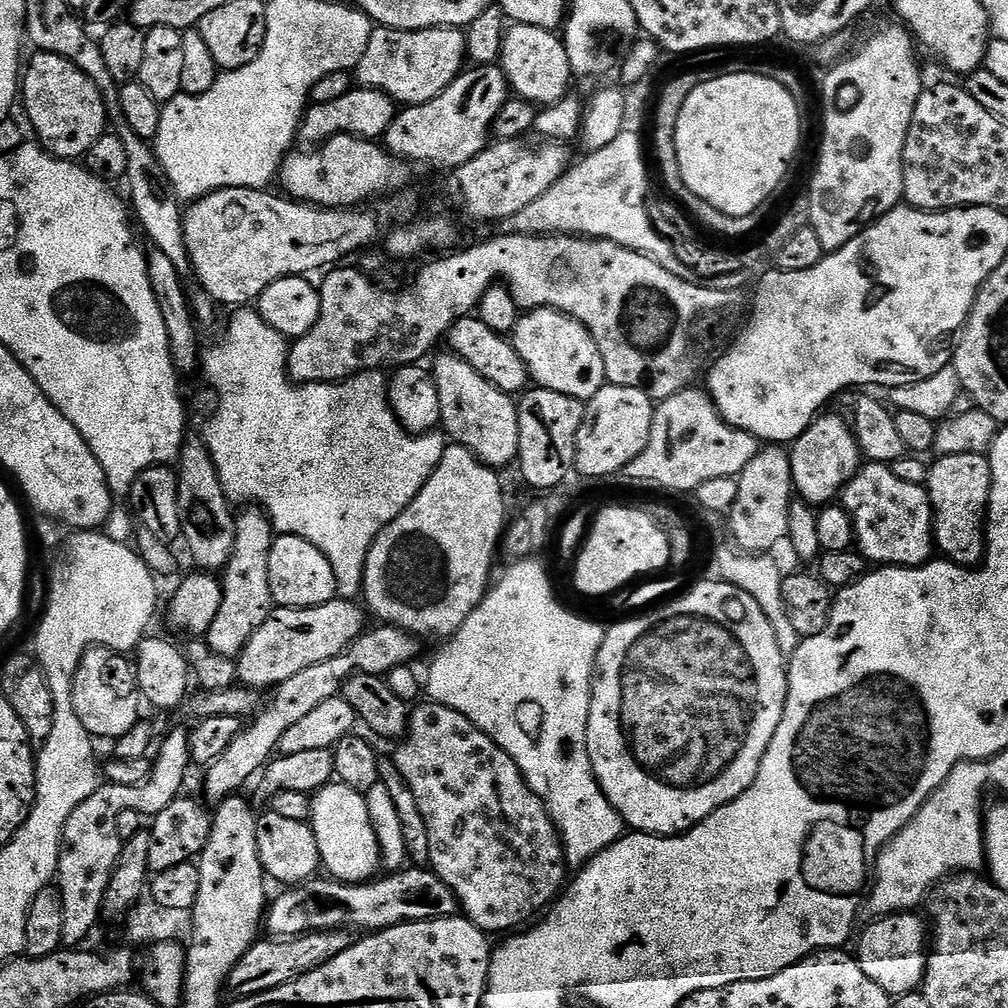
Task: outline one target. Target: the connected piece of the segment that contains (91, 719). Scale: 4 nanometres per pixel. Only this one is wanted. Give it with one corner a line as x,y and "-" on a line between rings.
89,648
72,677
71,704
78,720
95,739
117,740
139,723
140,695
131,661
108,648

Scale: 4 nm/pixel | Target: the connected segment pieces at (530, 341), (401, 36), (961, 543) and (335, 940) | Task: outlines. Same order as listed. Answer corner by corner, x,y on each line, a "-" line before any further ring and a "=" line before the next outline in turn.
539,308
523,313
510,333
510,339
514,350
522,354
522,362
526,362
533,385
587,402
608,383
602,350
598,350
598,342
594,342
590,330
558,310
=
373,27
370,42
354,69
354,76
365,88
382,90
397,105
421,104
438,98
446,86
456,81
466,64
467,42
459,28
394,30
=
937,455
928,470
928,497
932,503
932,535
943,559
973,569
983,561
986,551
986,517
992,489
992,467
987,455
=
347,931
338,932
307,932
305,936
290,936
287,938
260,938
242,954
242,958
230,970
226,992
232,1000
245,1000
263,992
274,990
283,984
290,984
299,976
318,970
318,966
326,966
338,954
354,943
353,937

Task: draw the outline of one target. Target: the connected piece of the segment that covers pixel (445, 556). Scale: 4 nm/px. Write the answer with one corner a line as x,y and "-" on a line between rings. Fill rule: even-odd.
449,447
426,486
422,486
406,510
402,510
394,522
387,524
378,538
374,538
364,567
362,600
367,611
380,619
377,621
381,625
393,624
417,638
450,638
484,601
493,579
496,547
504,532
504,492
496,476
499,475
495,471
486,470
475,456
466,454
463,448

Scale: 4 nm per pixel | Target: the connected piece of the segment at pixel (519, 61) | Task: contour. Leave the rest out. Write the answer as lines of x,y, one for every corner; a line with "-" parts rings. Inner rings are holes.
512,24
505,31
499,63
508,76
508,87
519,99
535,106
557,104
569,95
574,79
570,58
566,54
563,39
556,32
547,32
538,26

